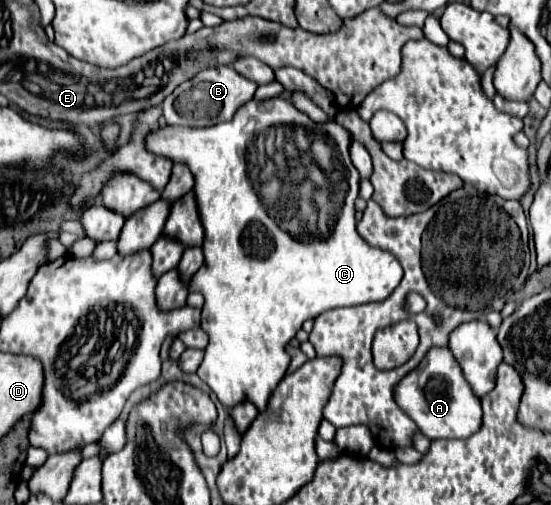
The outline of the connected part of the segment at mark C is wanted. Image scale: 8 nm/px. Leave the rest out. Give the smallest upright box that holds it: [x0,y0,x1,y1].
[146,100,402,410]

